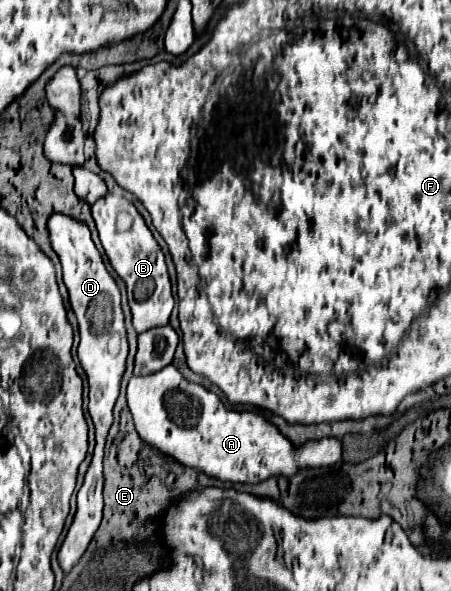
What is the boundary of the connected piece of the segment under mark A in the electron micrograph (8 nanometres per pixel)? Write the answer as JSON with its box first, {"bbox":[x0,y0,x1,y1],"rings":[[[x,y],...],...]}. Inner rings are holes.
{"bbox":[128,365,342,483],"rings":[[[166,365],[152,375],[132,377],[128,383],[128,407],[144,443],[186,467],[222,481],[258,483],[274,475],[292,477],[304,467],[330,467],[342,457],[340,439],[324,437],[294,445],[262,413],[226,409],[216,393],[186,381],[174,365]]]}

